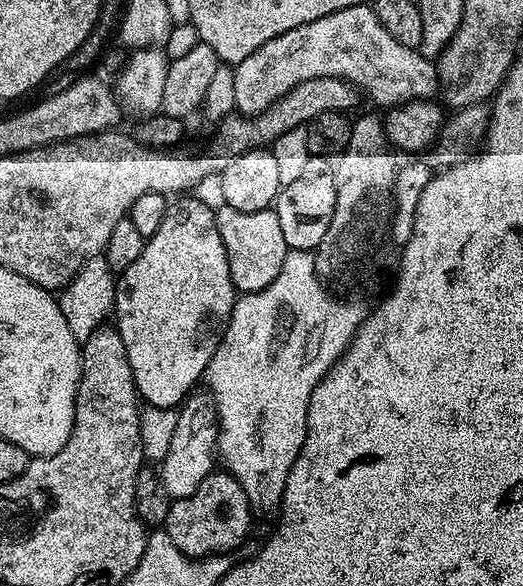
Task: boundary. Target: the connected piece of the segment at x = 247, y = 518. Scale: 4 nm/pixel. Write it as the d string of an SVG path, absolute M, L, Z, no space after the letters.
M213 470L206 478L202 478L202 486L198 486L198 490L190 494L190 498L173 500L169 503L162 531L170 538L170 542L174 542L174 546L178 546L178 550L182 550L182 554L203 558L231 553L233 551L231 548L238 547L247 538L252 519L254 519L254 513L248 505L246 490L242 490L239 482L226 470Z

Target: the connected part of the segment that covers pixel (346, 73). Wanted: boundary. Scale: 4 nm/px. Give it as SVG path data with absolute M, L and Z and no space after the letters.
M367 3L350 6L338 10L336 13L328 13L316 21L306 22L294 30L286 30L274 38L270 38L258 50L254 50L241 63L235 65L234 76L234 102L235 111L241 116L257 116L265 112L278 98L282 98L294 86L306 82L310 78L322 78L333 76L342 78L356 85L357 89L365 97L377 100L383 106L404 104L407 100L425 100L435 97L438 92L438 77L436 65L427 60L419 50L410 46L402 46L392 35L378 22L375 11Z

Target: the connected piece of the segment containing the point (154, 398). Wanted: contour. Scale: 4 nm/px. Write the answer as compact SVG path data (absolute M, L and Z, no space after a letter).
M176 198L171 201L162 214L162 222L153 236L147 237L144 242L142 254L138 254L138 259L130 262L126 270L119 273L116 282L116 303L114 305L114 327L120 333L122 342L126 346L126 354L130 362L132 377L136 383L136 391L141 397L148 399L147 403L154 408L175 409L184 403L186 397L193 391L196 383L201 383L204 371L208 369L210 358L216 352L216 347L220 345L220 339L224 336L224 331L228 325L230 314L234 310L238 299L238 293L234 282L230 278L230 262L226 262L226 246L222 246L222 234L218 234L216 225L216 214L213 205L203 204L200 200L184 200L188 198Z

